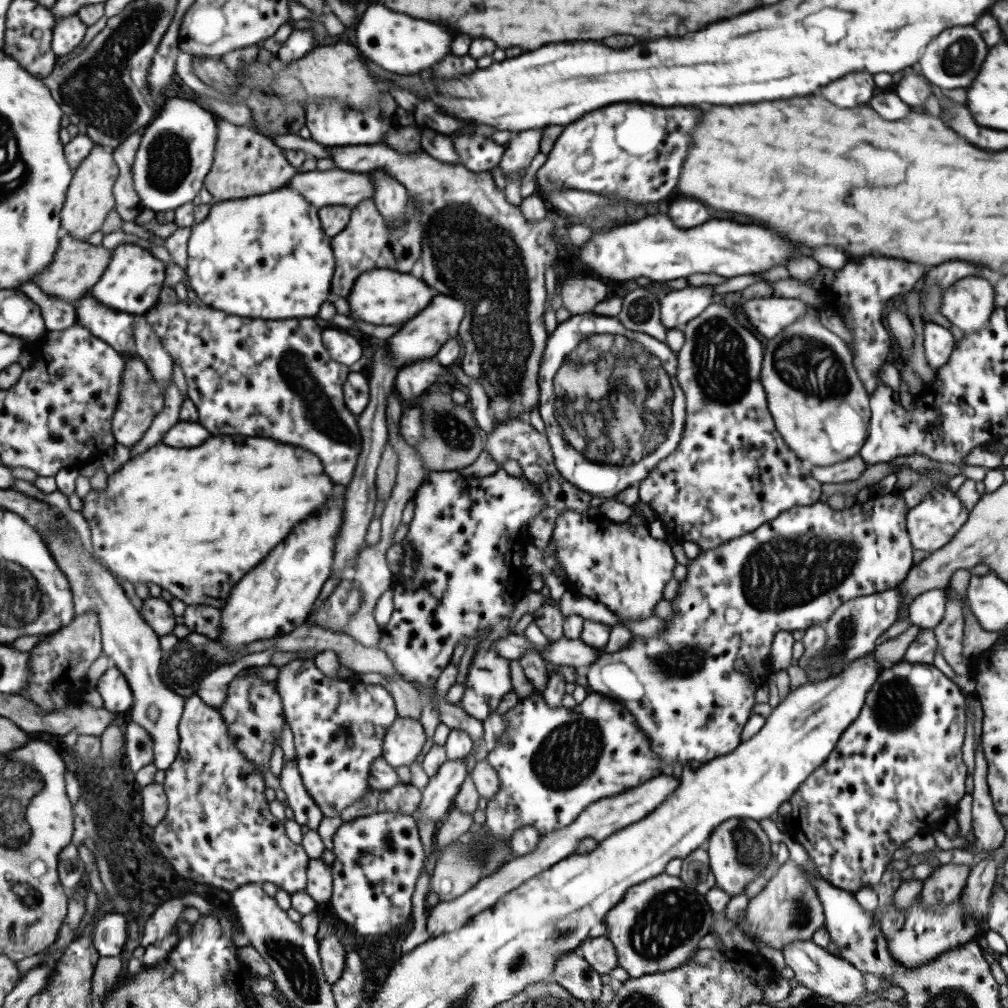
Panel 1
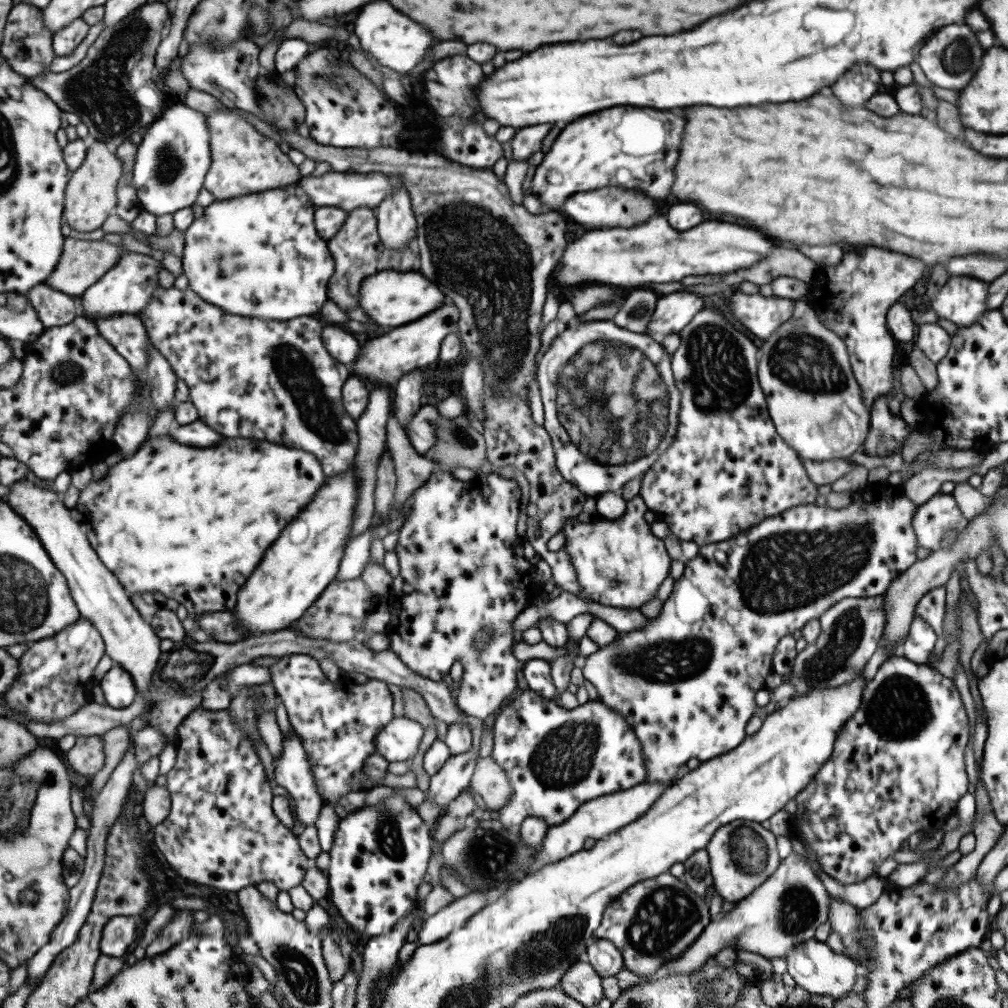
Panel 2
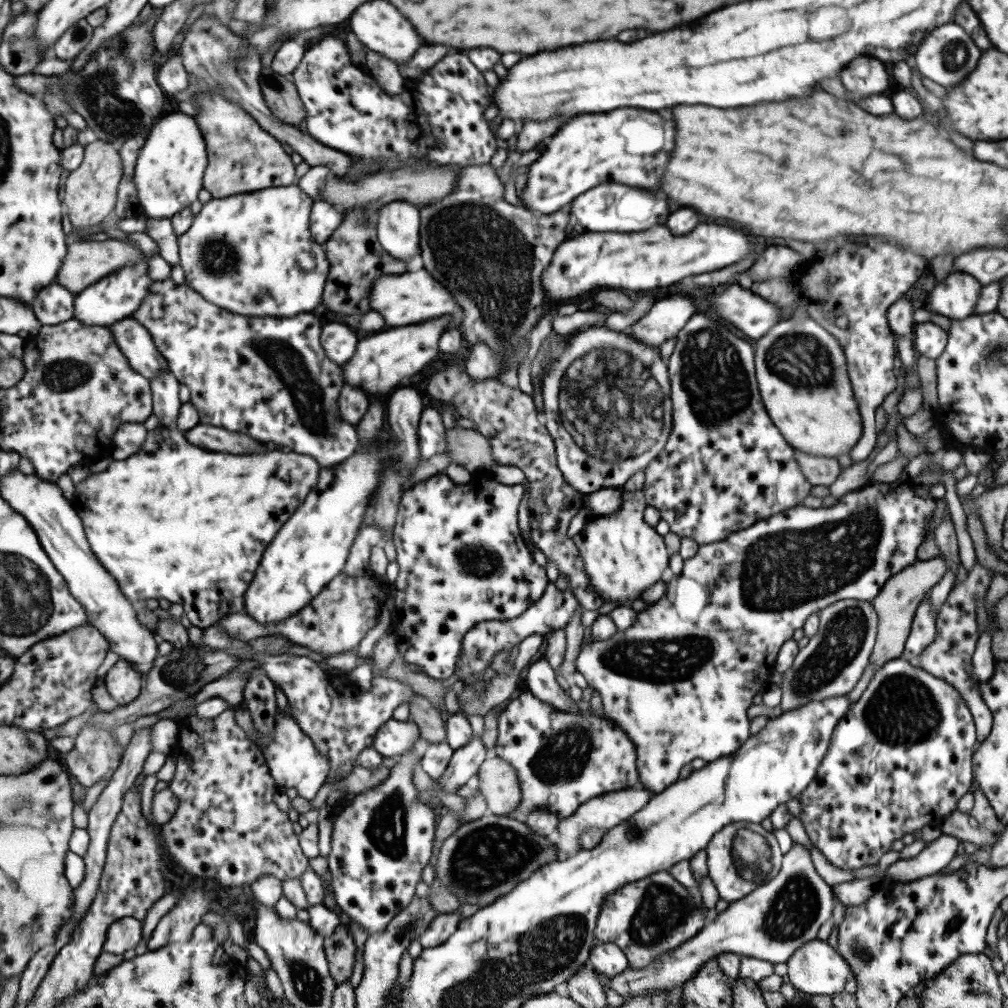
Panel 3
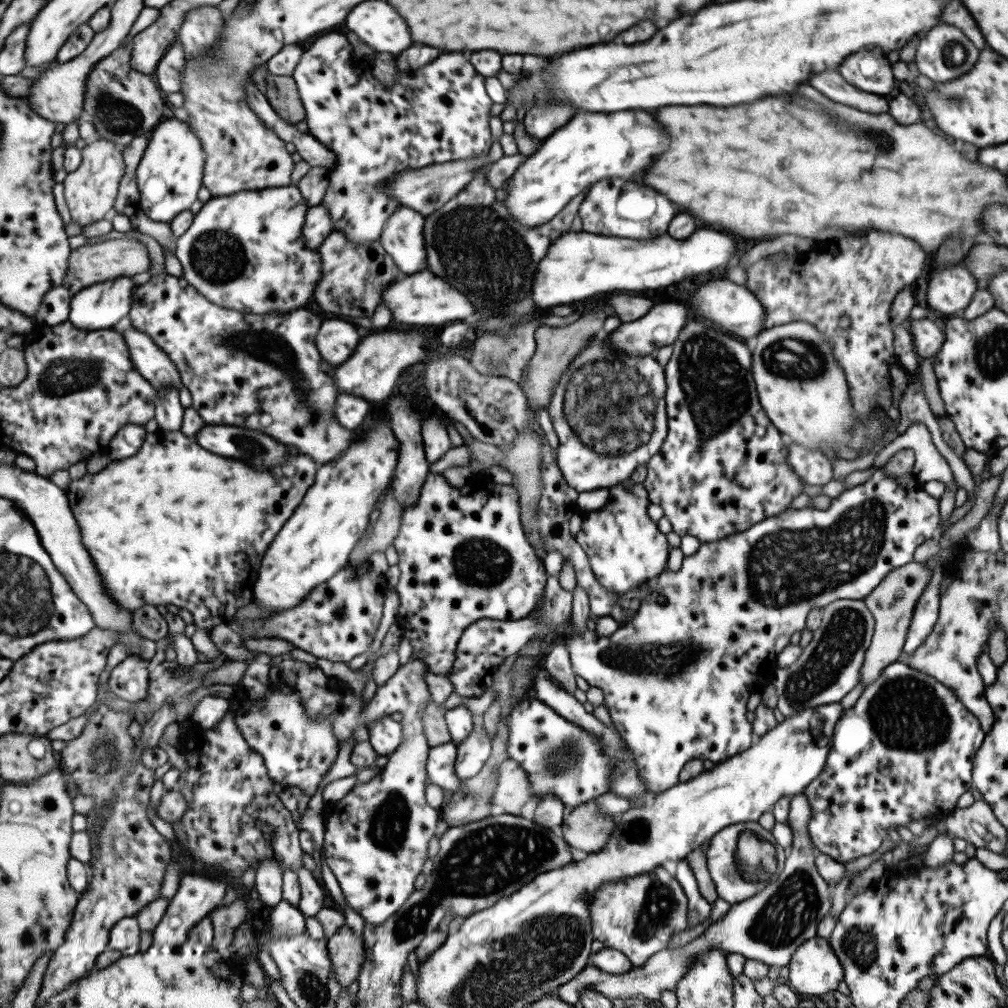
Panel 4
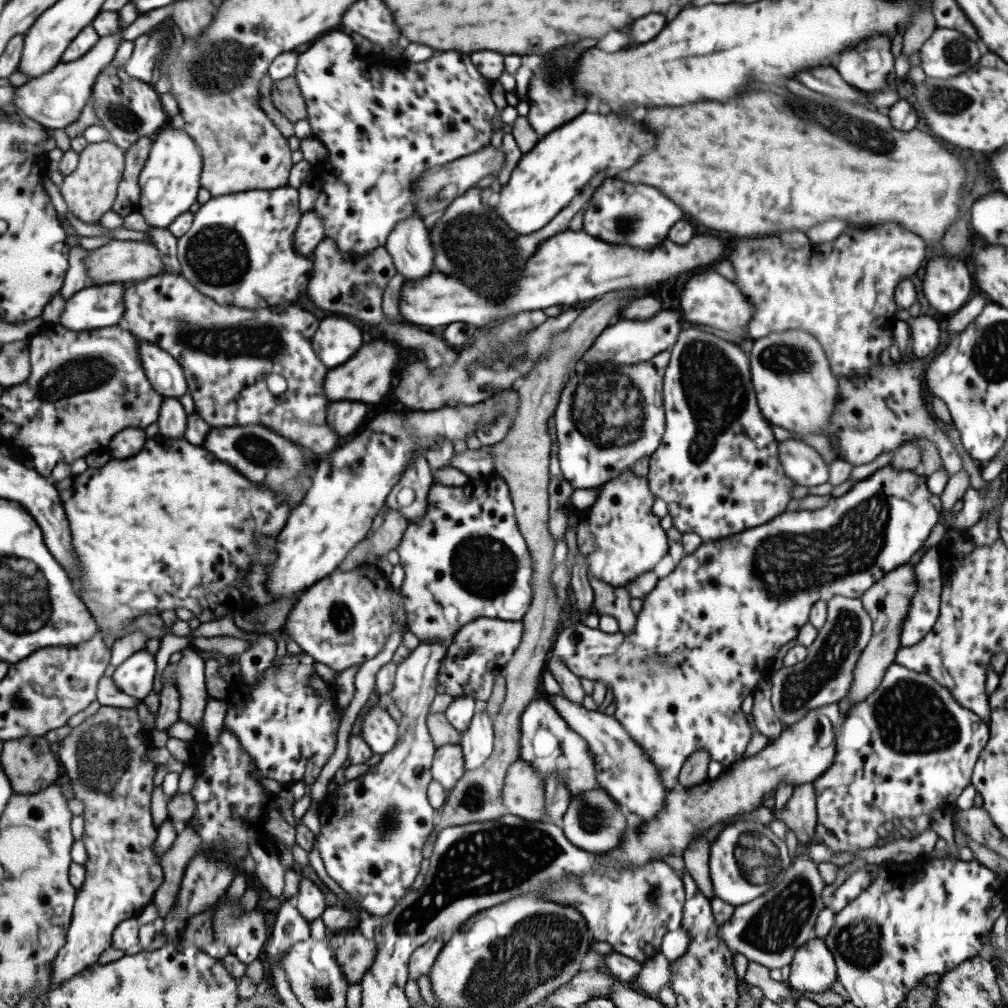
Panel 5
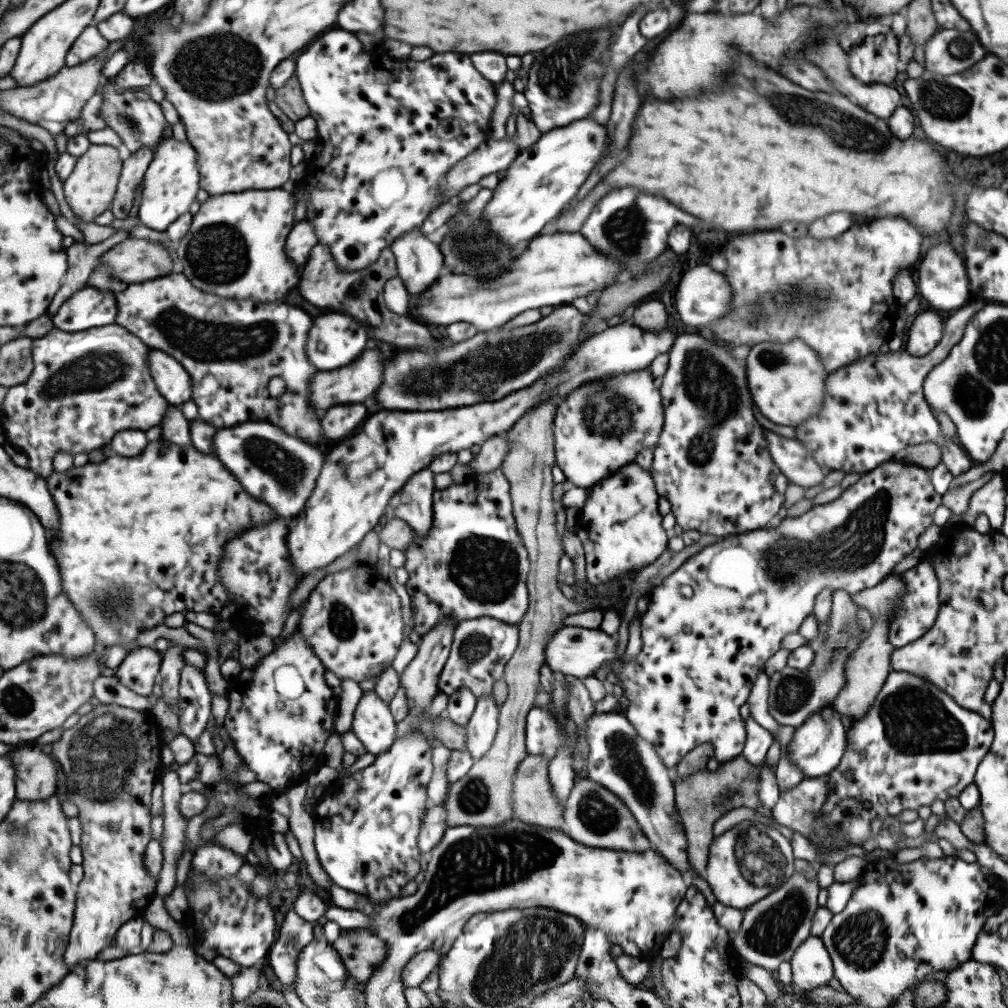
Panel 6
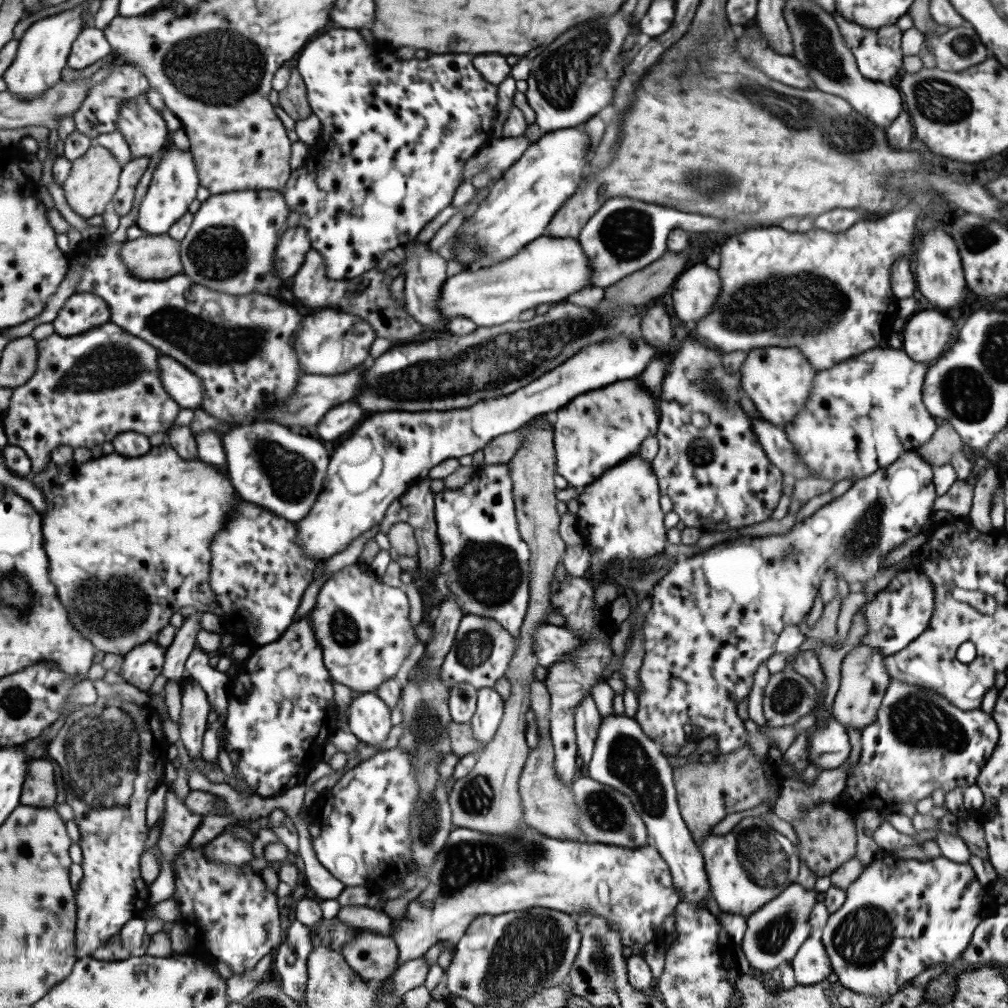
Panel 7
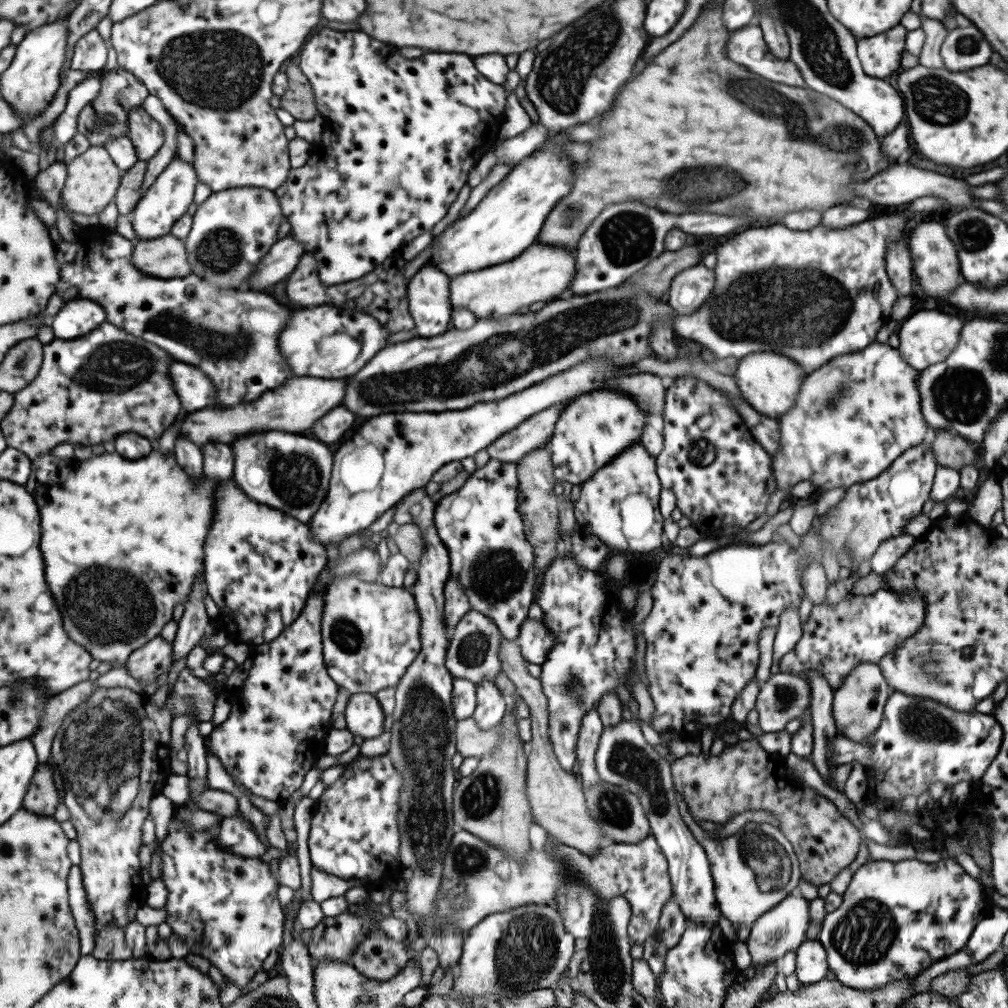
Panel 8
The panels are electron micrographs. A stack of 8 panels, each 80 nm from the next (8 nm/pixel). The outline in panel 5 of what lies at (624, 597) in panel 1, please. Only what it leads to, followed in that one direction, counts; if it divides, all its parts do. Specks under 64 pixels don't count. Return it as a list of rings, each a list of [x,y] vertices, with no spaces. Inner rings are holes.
[[[629,469],[621,473],[619,478],[599,486],[599,496],[595,504],[580,512],[575,535],[576,548],[585,558],[590,575],[612,587],[627,587],[631,580],[647,570],[652,570],[668,554],[667,539],[665,531],[660,527],[660,518],[651,513],[654,496],[649,492],[646,479],[635,477]]]

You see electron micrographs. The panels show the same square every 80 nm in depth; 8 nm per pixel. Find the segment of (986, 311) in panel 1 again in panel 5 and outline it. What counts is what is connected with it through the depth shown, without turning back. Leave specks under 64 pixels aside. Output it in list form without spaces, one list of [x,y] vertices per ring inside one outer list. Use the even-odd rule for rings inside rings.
[[[939,256],[923,264],[923,294],[937,312],[956,312],[971,297],[971,278],[961,260],[951,262]]]

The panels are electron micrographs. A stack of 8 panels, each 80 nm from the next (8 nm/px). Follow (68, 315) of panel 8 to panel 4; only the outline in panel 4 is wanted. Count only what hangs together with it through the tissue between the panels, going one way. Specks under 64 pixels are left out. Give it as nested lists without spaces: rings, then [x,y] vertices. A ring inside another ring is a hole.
[[[139,275],[135,277],[117,277],[115,280],[81,288],[72,298],[68,321],[72,322],[73,326],[79,328],[79,330],[113,329],[113,326],[119,324],[125,318],[125,315],[131,313],[134,296],[136,296],[138,287],[141,285],[138,277]]]

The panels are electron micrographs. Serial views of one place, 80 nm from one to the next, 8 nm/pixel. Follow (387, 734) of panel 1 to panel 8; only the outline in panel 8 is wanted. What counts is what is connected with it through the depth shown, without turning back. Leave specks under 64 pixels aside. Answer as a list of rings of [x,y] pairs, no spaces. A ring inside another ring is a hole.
[[[369,693],[349,695],[343,712],[346,729],[361,738],[375,738],[382,733],[384,714],[378,700]]]

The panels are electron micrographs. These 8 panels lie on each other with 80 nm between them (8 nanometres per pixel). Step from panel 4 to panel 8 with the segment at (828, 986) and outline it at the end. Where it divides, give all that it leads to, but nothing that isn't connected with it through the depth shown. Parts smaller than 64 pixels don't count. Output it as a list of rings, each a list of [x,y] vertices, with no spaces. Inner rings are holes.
[[[816,939],[804,940],[794,952],[794,957],[794,974],[801,985],[813,984],[827,974],[825,950]]]

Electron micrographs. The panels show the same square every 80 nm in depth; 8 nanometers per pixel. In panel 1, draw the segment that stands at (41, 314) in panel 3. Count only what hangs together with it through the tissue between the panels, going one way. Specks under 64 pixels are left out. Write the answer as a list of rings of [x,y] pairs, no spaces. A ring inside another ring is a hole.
[[[26,282],[19,288],[28,294],[43,310],[48,331],[61,331],[73,327],[77,323],[77,309],[73,302],[67,302],[60,298],[55,298],[42,291],[36,282]]]

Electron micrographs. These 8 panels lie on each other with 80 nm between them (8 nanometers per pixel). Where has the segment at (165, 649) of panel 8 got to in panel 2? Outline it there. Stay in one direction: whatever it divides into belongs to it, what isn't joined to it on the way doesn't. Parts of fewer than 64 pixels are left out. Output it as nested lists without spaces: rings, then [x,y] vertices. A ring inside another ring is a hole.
[[[118,664],[113,665],[99,685],[107,704],[113,708],[129,707],[139,695],[132,673]]]

